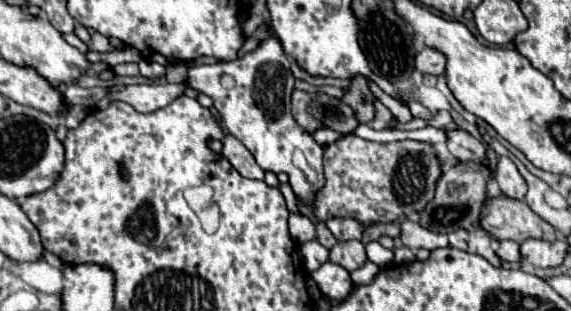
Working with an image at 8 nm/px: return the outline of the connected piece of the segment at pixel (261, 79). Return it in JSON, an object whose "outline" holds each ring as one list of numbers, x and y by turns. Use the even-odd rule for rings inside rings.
{"outline":[[272,35,260,45,228,63,214,63,214,65,196,65,188,69,190,87,198,89,200,93,212,97,216,111,220,113,224,127,230,135,240,139,244,147,254,155,256,163,264,171,274,173,288,173,290,185,294,193,307,205,312,205,314,193,324,184,323,147,320,147,294,119,290,113,290,95,294,89,294,77,290,73,290,59,280,47,280,41],[300,149,314,169,315,178,312,184,302,169,292,163,294,151]]}

